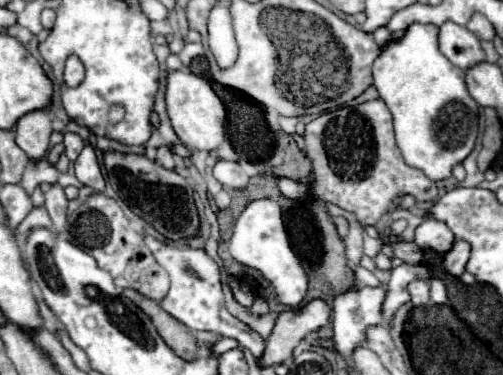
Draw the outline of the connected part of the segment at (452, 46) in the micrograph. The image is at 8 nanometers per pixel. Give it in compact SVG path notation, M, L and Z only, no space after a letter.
M443 22L439 26L439 50L459 68L467 70L469 66L485 60L479 38L469 32L465 26L455 22Z

